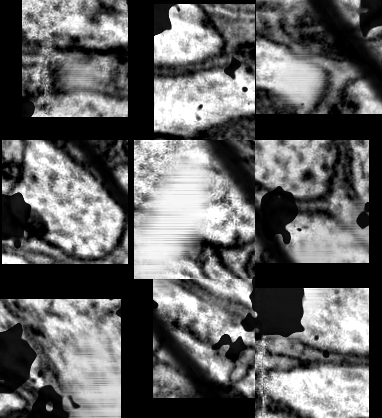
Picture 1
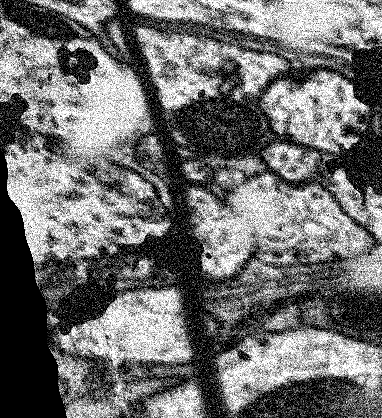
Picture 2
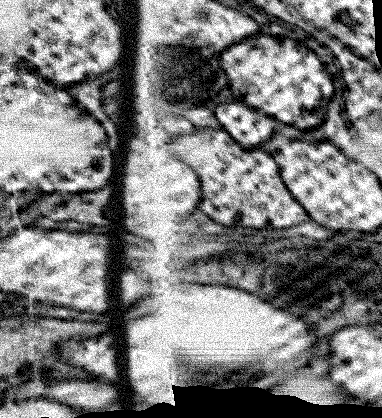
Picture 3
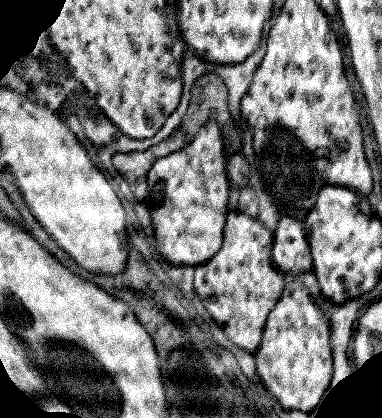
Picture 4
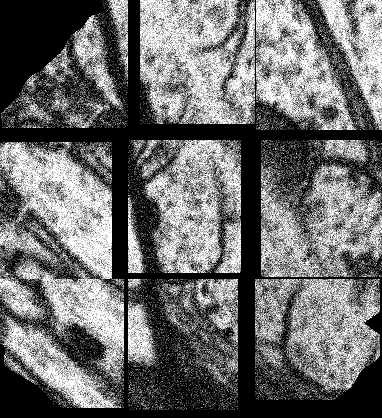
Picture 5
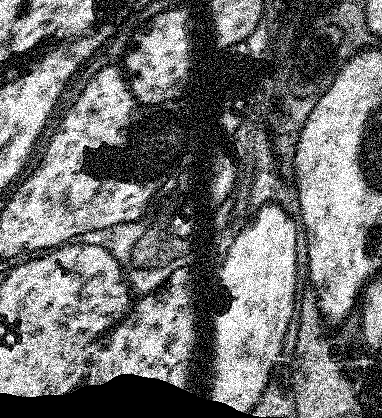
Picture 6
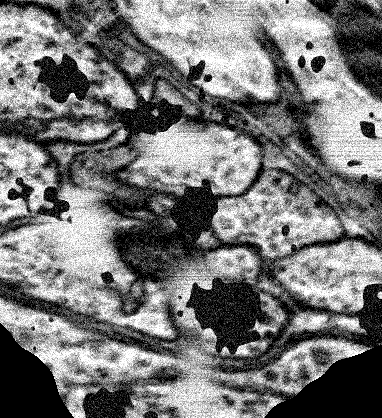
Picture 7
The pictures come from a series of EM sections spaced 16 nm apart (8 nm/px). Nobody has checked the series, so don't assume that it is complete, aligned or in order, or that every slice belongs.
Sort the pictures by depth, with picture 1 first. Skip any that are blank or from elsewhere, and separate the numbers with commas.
1, 7, 2, 4, 5, 3, 6

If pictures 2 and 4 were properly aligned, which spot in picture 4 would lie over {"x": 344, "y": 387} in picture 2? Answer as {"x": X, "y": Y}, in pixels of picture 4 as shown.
{"x": 113, "y": 398}

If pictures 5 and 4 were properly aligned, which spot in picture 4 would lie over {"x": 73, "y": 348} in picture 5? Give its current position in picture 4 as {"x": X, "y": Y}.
{"x": 8, "y": 316}

